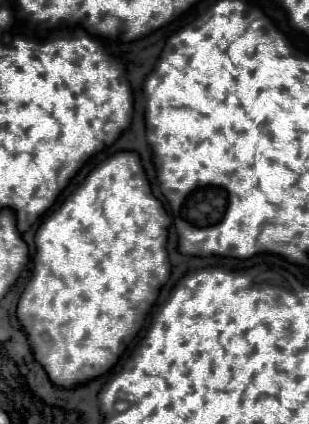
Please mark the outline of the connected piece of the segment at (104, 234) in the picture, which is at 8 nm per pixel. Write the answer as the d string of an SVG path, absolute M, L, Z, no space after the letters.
M117 152L111 158L101 162L85 178L85 182L80 184L73 194L63 202L63 206L59 210L55 210L49 218L43 220L43 224L40 225L37 236L35 236L35 246L37 246L35 272L33 272L31 282L27 284L27 288L23 290L23 294L19 298L17 316L19 316L23 328L29 334L31 348L35 352L37 362L45 368L45 372L49 374L53 384L69 388L69 386L79 384L79 368L83 368L83 382L87 382L87 380L93 380L93 378L109 372L117 364L117 360L123 354L125 346L129 344L129 340L135 338L135 334L141 328L141 322L145 320L147 312L155 304L161 286L169 278L169 258L167 258L167 230L169 230L169 224L171 224L171 218L165 212L163 202L153 196L151 184L147 180L147 174L141 166L141 158L139 158L137 152Z

